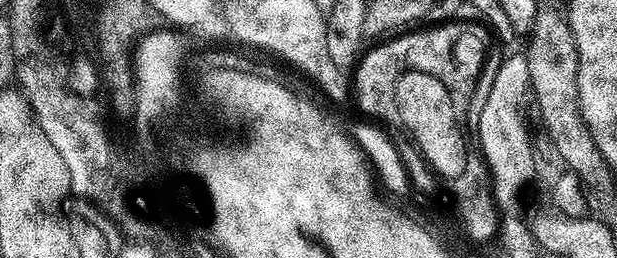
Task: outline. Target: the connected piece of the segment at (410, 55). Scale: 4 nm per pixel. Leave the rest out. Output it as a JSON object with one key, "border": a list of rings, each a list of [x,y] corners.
{"border":[[[454,19],[432,24],[429,28],[416,28],[415,34],[407,37],[405,66],[425,75],[433,75],[449,91],[449,100],[453,102],[453,113],[463,112],[467,98],[471,95],[474,83],[484,76],[483,60],[487,57],[487,37],[489,33],[482,24]]]}

